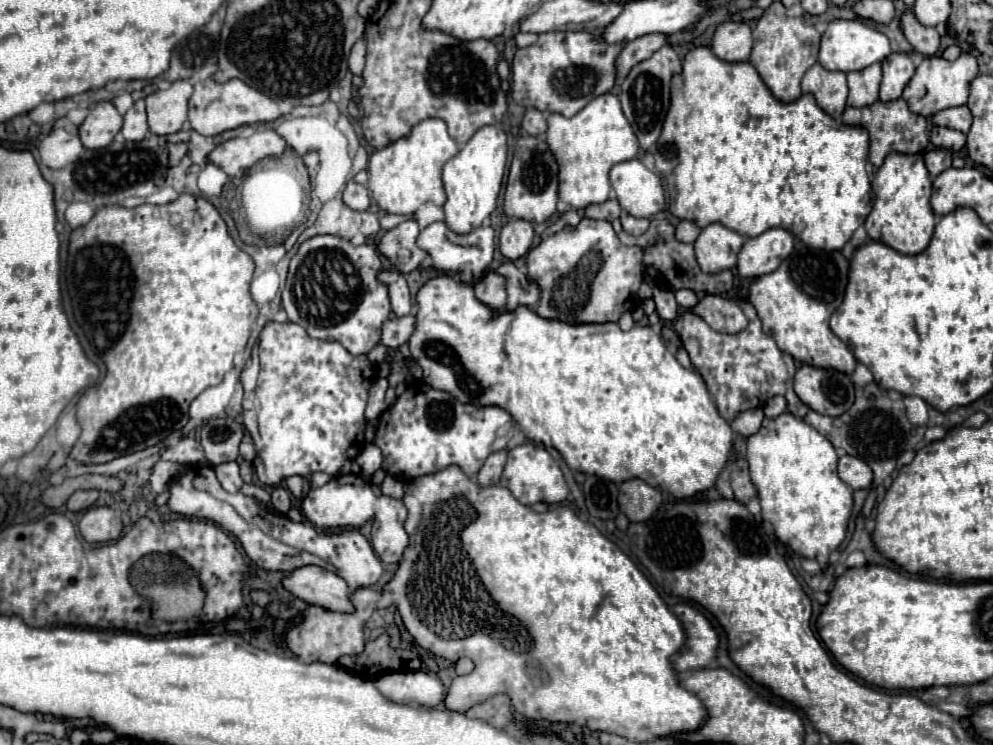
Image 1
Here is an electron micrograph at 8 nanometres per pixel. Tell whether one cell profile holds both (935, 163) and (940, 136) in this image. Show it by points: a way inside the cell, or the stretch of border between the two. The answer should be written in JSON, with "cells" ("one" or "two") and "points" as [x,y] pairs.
{"cells":"two","points":[[932,147],[945,149],[946,151],[953,152]]}

